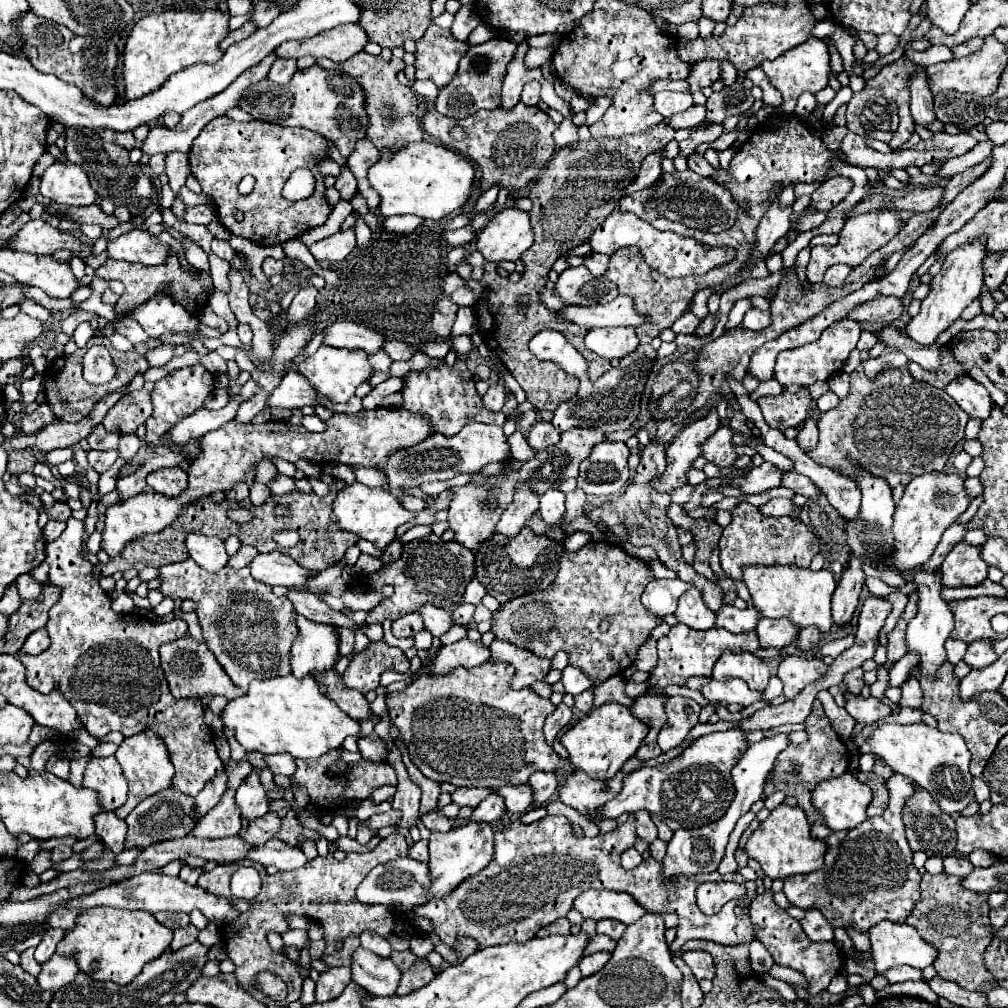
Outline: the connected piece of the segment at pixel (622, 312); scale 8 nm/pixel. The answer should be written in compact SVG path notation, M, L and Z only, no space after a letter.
M616 297L614 301L606 305L594 305L594 307L568 307L560 311L560 315L586 329L594 327L638 327L646 323L646 315L638 313L634 309L632 297Z

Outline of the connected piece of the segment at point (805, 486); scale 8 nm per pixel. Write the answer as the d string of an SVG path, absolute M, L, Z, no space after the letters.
M788 471L786 477L782 479L782 487L790 487L794 493L800 493L804 497L808 497L810 501L818 501L818 495L820 495L820 487L816 487L808 477L802 477L794 471Z

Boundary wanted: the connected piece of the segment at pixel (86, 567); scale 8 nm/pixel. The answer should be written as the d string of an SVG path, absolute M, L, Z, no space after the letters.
M68 519L62 535L46 545L50 581L62 585L62 597L58 605L50 609L50 649L36 657L26 653L16 655L26 667L26 683L40 693L50 693L58 685L90 735L120 731L128 737L152 729L166 743L176 767L172 779L174 789L196 797L210 777L224 771L224 763L216 753L214 735L204 723L202 701L174 699L158 657L160 645L188 633L188 625L184 619L154 623L130 613L122 615L112 611L110 597L98 581L90 577L92 565L80 555L84 547L82 537L84 523Z

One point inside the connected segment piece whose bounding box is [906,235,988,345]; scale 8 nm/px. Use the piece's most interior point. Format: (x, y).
(959, 282)

